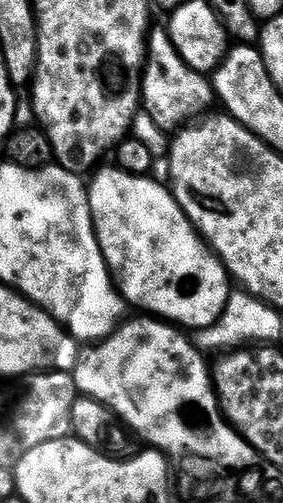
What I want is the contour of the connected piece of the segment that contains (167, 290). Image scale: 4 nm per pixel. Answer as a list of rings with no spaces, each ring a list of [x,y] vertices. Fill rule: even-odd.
[[[116,166],[103,168],[96,173],[98,176],[93,181],[88,181],[89,205],[93,215],[93,229],[117,291],[132,307],[134,304],[142,308],[145,311],[142,313],[152,314],[182,329],[212,326],[223,316],[231,293],[231,277],[225,265],[201,239],[200,232],[194,228],[172,191],[162,181],[161,185],[149,176],[133,176]]]

